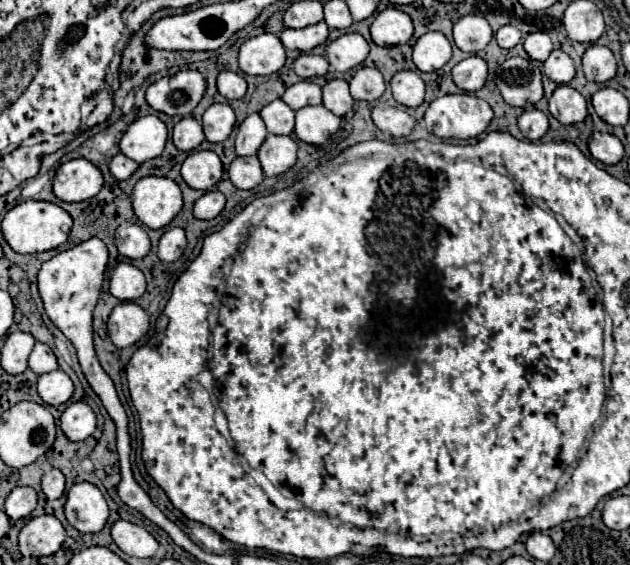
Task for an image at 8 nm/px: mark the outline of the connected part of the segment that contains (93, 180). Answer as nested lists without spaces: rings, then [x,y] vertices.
[[[68,160],[64,162],[54,178],[54,194],[64,202],[84,202],[94,198],[104,184],[104,176],[100,168],[92,162]]]

